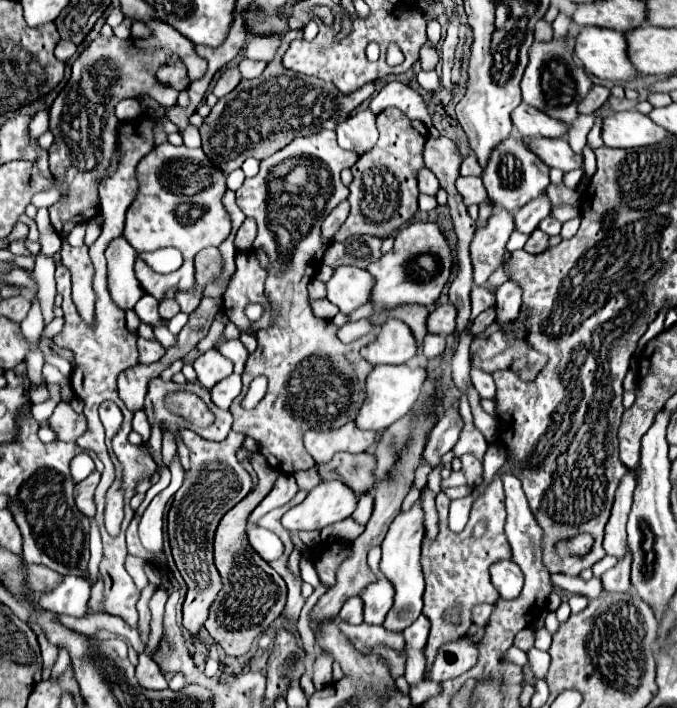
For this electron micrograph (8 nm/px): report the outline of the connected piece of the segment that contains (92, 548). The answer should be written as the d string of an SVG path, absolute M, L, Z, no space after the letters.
M95 522L90 523L89 531L89 551L90 560L88 563L89 581L96 581L99 577L99 564L103 556L103 545L101 536L99 536L99 528Z

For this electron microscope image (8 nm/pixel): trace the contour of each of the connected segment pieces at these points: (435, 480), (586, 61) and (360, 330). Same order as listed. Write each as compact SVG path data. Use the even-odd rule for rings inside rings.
M446 454L443 455L443 458L441 458L441 461L442 461L441 468L440 467L434 468L428 475L427 485L429 486L429 488L431 488L431 490L433 490L433 492L435 493L435 496L437 496L441 492L440 483L442 480L442 477L441 475L439 475L439 473L440 473L440 470L444 467L444 464L446 462Z
M593 26L583 28L579 32L579 36L577 36L575 56L583 62L583 66L585 66L585 70L589 74L593 74L597 78L603 78L603 80L631 82L631 80L635 80L639 76L635 66L629 62L625 34L621 34L621 32L613 32L613 30L605 30L605 28L593 28Z
M357 320L357 322L349 322L349 324L345 324L343 328L339 328L339 340L343 340L343 342L353 342L353 340L357 340L357 338L361 338L363 334L369 334L369 332L373 332L373 322L369 322L369 320Z

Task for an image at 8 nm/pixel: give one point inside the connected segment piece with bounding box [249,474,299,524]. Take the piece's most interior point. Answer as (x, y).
(285, 488)

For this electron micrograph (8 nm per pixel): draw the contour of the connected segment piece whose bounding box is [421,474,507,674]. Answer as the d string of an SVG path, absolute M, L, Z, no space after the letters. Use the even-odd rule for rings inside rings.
M495 474L493 482L489 484L489 488L485 490L485 494L475 500L473 508L471 508L471 518L462 532L451 532L448 526L450 499L441 492L435 499L438 518L442 519L438 522L438 533L435 540L427 540L423 544L423 552L421 552L421 564L423 564L423 574L425 574L425 594L423 594L423 614L429 618L431 622L431 634L429 640L425 644L425 674L429 672L437 650L447 644L447 642L455 642L463 636L467 636L469 626L473 624L471 620L471 610L477 604L493 604L497 602L499 593L491 580L489 580L489 566L499 562L499 560L507 560L507 552L505 552L505 532L503 532L503 522L505 522L505 510L503 508L503 498L501 498L501 480L499 474ZM479 520L487 520L487 532L483 536L474 539L472 537L475 524ZM451 606L463 606L463 622L459 626L447 626L443 620L443 614L447 608Z

